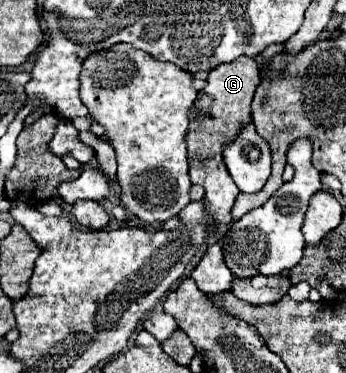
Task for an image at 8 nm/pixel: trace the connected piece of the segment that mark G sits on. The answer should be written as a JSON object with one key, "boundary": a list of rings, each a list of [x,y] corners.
{"boundary":[[[244,56],[228,64],[220,64],[214,70],[210,70],[206,78],[206,86],[200,90],[212,98],[212,106],[208,110],[198,110],[192,104],[188,112],[190,128],[186,134],[186,146],[188,146],[188,160],[190,160],[190,180],[194,184],[200,184],[206,190],[204,200],[208,206],[208,214],[212,214],[220,236],[224,236],[224,232],[232,222],[230,210],[238,196],[238,188],[234,186],[234,180],[228,174],[222,152],[226,144],[232,142],[236,134],[240,134],[240,130],[252,122],[250,104],[258,84],[260,84],[260,70],[254,58]]]}

